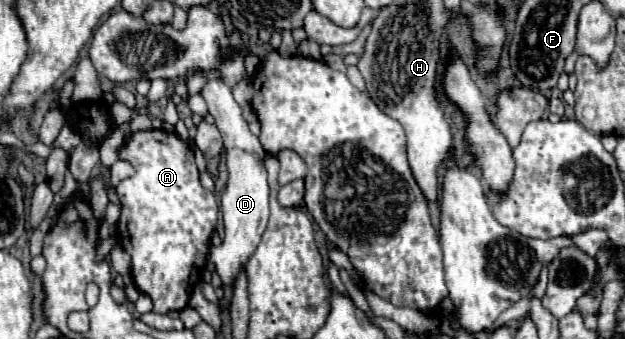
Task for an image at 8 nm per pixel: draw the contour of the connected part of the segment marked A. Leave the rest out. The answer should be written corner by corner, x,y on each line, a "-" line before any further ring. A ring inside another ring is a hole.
152,129
134,133
126,145
120,147
120,159
134,165
136,173
130,179
118,183
116,191
122,203
122,215
118,221
118,241
128,247
124,249
132,257
132,277
136,287
150,295
156,313
182,311
188,305
194,285
200,281
206,257
210,251
210,237
218,219
218,203
212,191
200,185
198,167
194,163
194,153
186,141
176,133
166,129

